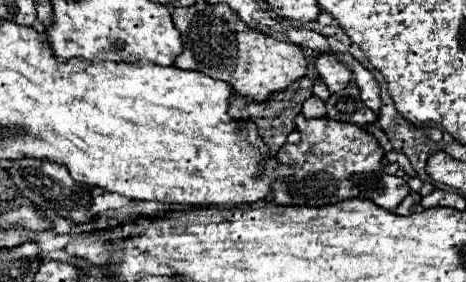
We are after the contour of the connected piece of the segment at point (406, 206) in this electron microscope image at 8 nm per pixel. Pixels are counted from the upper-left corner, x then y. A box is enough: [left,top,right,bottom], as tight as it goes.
[395,191,421,215]

